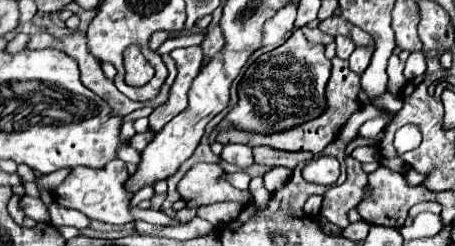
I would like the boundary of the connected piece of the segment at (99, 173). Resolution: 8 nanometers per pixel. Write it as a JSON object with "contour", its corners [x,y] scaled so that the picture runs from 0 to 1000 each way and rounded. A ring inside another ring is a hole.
{"contour":[[[240,654],[226,687],[200,687],[200,679],[169,679],[152,703],[152,720],[125,760],[121,817],[138,841],[169,850],[187,866],[196,890],[248,907],[248,915],[275,915],[288,898],[314,894],[343,915],[402,915],[389,890],[376,890],[371,874],[325,850],[321,858],[303,841],[284,841],[288,793],[270,768],[270,744],[279,736],[284,703],[275,687],[270,654]]]}

